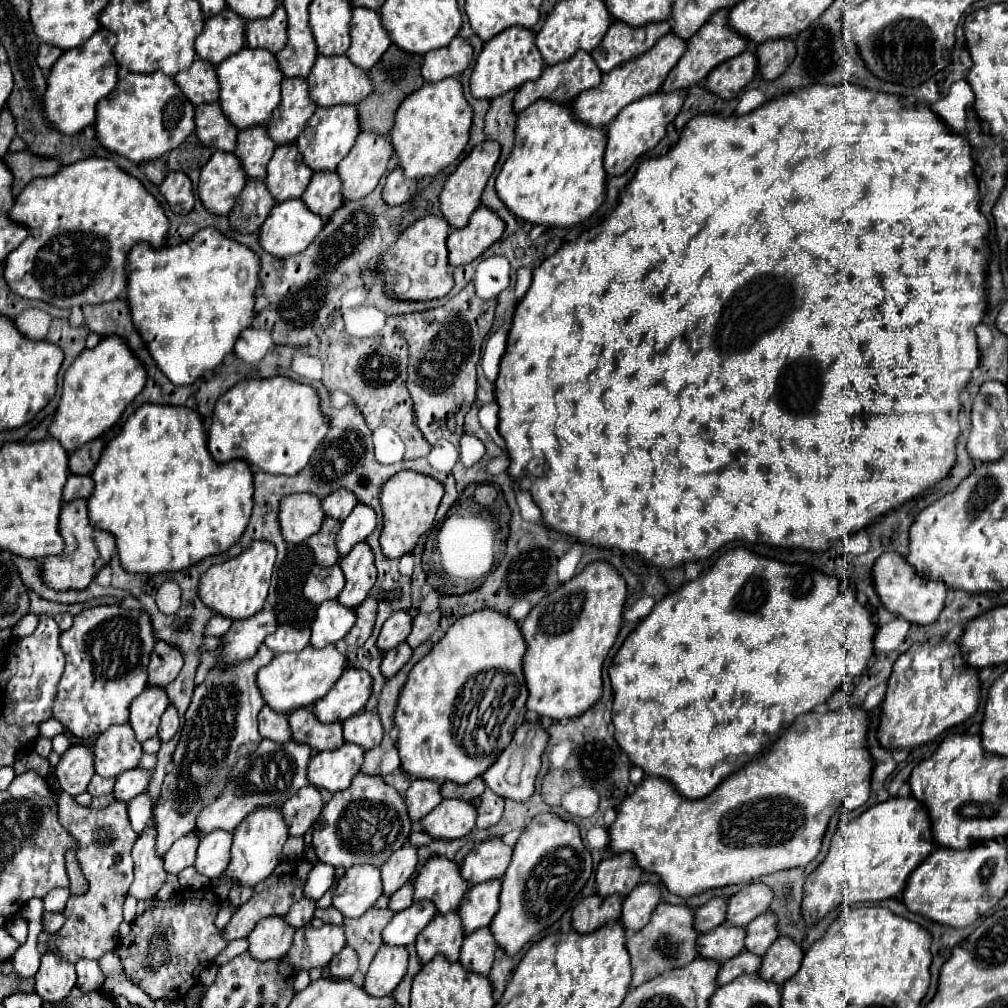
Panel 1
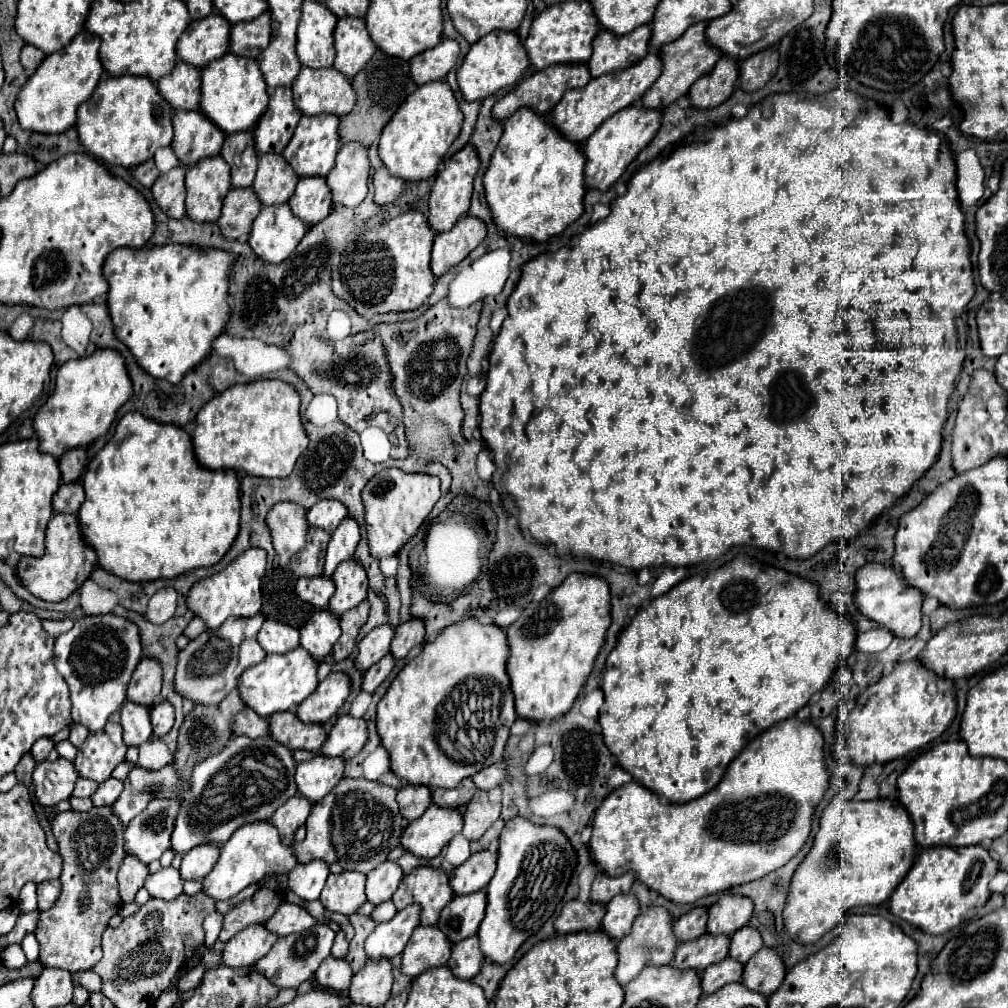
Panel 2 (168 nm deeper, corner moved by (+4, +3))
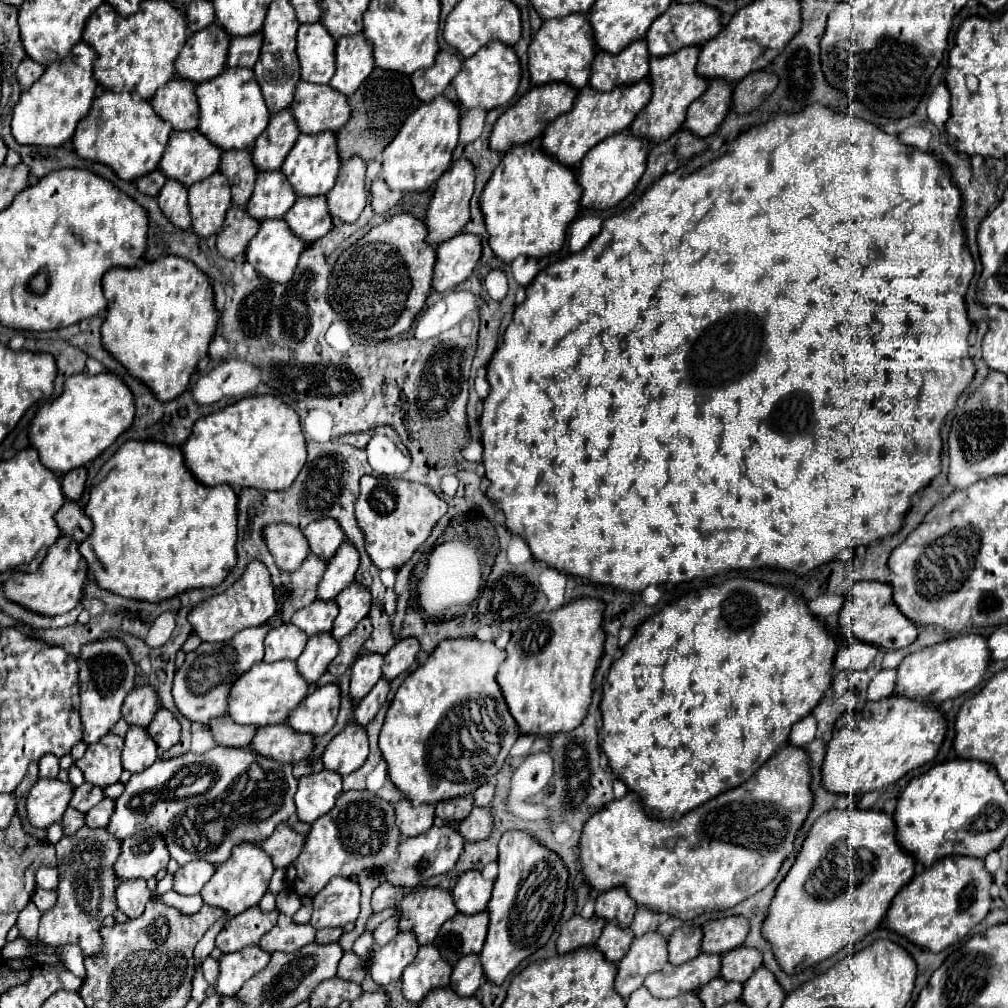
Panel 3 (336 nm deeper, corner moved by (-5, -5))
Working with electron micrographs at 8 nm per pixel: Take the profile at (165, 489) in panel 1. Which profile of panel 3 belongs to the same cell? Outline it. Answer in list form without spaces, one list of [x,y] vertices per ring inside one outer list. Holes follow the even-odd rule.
[[[127,440],[95,476],[85,512],[93,520],[93,532],[81,542],[79,552],[97,584],[119,596],[161,602],[191,588],[219,586],[237,564],[237,496],[227,484],[201,484],[187,468],[181,448]]]

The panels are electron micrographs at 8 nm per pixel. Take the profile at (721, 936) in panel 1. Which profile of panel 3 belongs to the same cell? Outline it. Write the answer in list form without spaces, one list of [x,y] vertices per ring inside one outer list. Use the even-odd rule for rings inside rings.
[[[701,952],[693,960],[687,960],[675,968],[675,972],[667,978],[661,974],[651,974],[645,980],[645,986],[651,990],[653,996],[671,998],[683,992],[695,992],[721,972],[721,954],[705,954]]]

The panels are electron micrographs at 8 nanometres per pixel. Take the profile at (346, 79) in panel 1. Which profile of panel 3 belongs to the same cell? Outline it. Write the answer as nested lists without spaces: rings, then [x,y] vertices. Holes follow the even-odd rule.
[[[303,80],[295,88],[291,110],[299,130],[305,134],[323,130],[339,132],[351,116],[351,106],[345,94],[331,86],[317,86]]]

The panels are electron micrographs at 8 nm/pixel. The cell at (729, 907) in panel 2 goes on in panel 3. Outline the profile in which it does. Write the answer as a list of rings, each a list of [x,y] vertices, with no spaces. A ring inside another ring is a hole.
[[[745,916],[717,918],[703,926],[701,950],[707,954],[725,954],[745,944],[749,932],[749,920]]]

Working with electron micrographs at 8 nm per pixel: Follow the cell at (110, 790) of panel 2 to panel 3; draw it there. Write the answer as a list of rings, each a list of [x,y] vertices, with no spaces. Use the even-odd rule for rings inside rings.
[[[103,798],[95,808],[91,808],[91,812],[87,812],[85,824],[91,828],[105,828],[113,812],[115,812],[115,798]]]

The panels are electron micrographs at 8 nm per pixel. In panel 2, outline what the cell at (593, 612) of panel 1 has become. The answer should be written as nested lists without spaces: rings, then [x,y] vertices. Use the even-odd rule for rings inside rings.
[[[570,574],[544,600],[530,602],[506,630],[510,648],[506,674],[514,694],[516,714],[532,722],[566,714],[592,672],[608,626],[610,588],[598,576]]]

